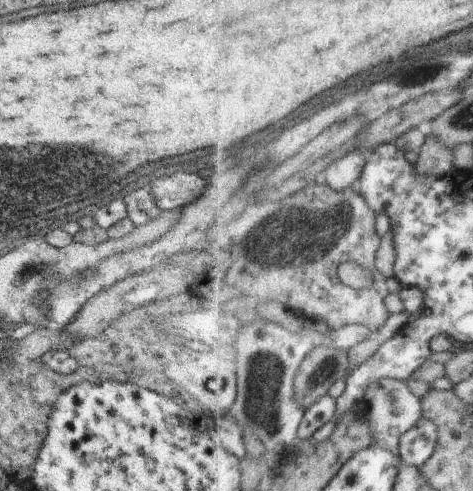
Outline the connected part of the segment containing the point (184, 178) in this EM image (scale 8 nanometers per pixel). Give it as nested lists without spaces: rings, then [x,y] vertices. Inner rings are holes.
[[[166,172],[158,174],[154,184],[148,190],[155,198],[155,205],[160,211],[179,209],[194,202],[206,188],[207,180],[204,180],[198,172],[196,174],[184,174],[174,172],[166,176]]]

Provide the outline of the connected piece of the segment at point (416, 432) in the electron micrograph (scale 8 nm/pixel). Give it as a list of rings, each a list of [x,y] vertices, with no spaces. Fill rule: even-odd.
[[[425,416],[402,436],[401,456],[406,463],[423,467],[434,456],[440,439],[441,427]]]

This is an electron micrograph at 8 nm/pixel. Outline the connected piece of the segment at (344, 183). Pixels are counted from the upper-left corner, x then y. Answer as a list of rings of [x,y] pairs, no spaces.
[[[350,152],[346,157],[340,158],[334,166],[330,166],[322,182],[330,185],[335,191],[353,188],[360,193],[361,176],[367,164],[364,158],[360,158],[360,153]]]

